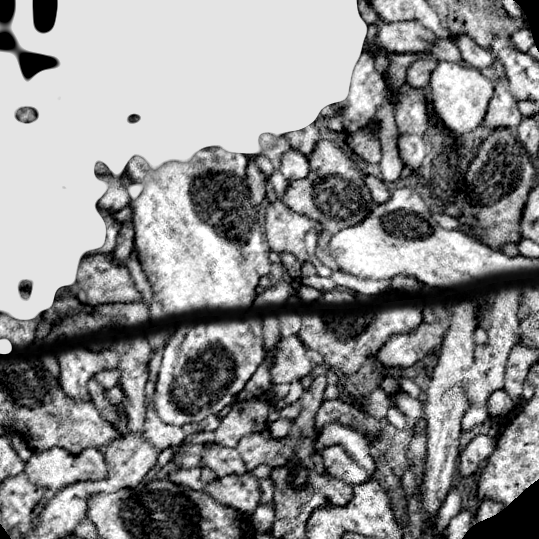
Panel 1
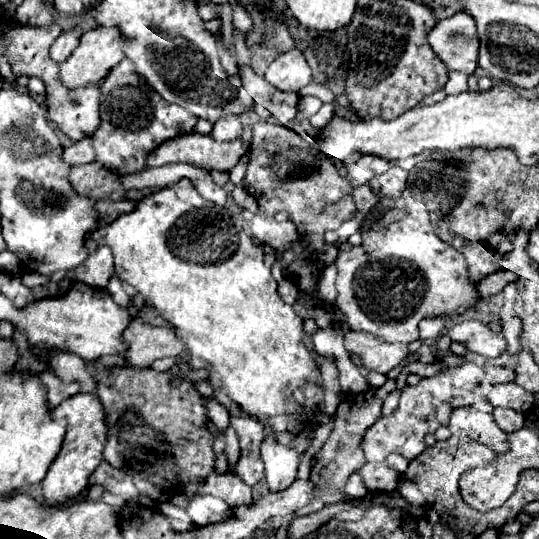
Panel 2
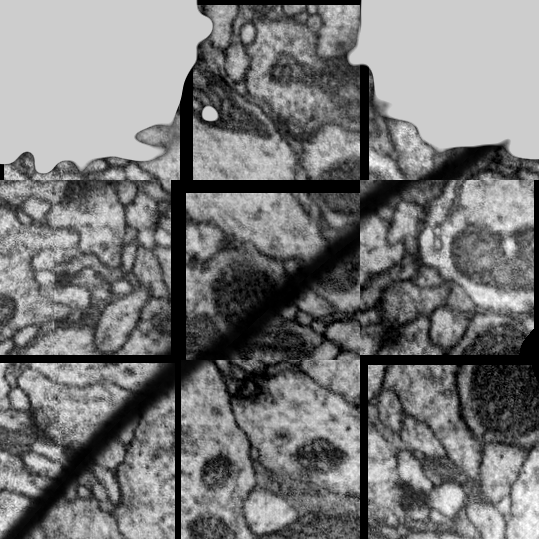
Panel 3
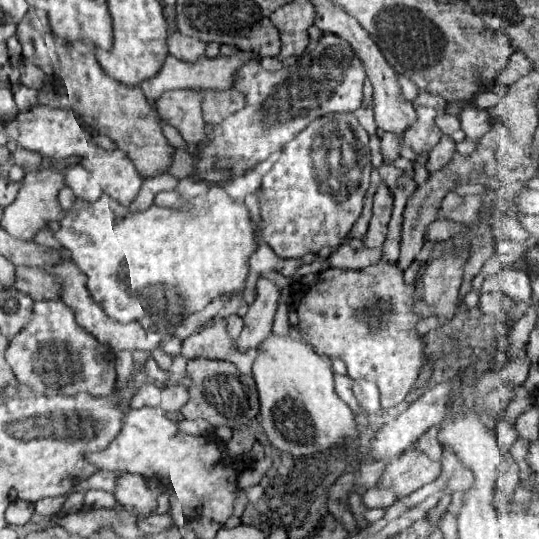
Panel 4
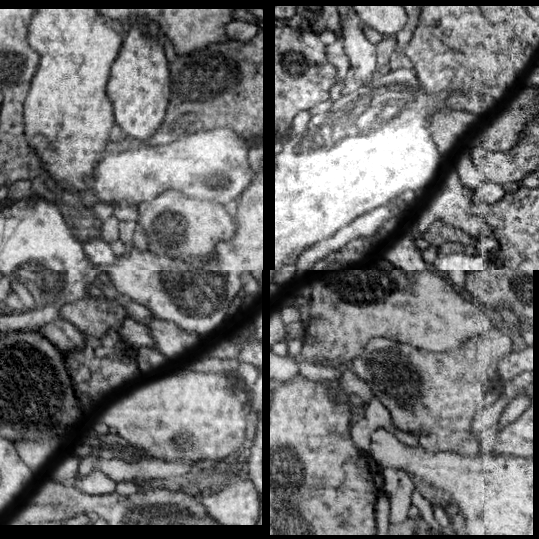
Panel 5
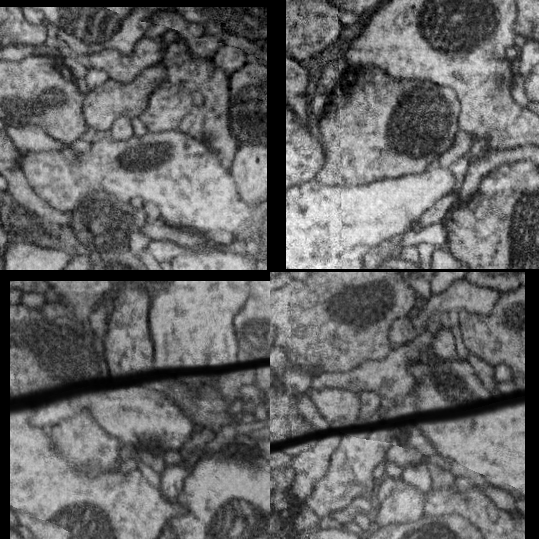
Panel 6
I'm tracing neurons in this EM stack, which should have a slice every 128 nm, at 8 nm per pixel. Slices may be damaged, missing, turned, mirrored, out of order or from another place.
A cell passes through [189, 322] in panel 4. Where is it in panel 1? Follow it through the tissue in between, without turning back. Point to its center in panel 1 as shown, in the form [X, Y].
[256, 182]

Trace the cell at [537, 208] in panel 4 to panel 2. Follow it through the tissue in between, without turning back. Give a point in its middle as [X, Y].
[484, 488]

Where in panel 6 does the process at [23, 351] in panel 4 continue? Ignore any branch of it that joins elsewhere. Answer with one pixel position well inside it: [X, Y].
[195, 99]

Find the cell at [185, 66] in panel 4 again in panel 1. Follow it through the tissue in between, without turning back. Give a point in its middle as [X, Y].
[77, 364]

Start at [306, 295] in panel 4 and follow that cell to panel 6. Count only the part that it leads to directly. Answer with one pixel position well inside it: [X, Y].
[455, 33]

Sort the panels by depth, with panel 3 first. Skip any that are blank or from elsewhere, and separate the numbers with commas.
3, 5, 6, 2, 1, 4

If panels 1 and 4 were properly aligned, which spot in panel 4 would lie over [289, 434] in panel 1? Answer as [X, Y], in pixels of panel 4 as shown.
[434, 189]

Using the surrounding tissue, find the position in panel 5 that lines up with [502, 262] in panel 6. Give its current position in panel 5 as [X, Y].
[317, 517]

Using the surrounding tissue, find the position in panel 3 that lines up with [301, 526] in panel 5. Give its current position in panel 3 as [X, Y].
[209, 527]

